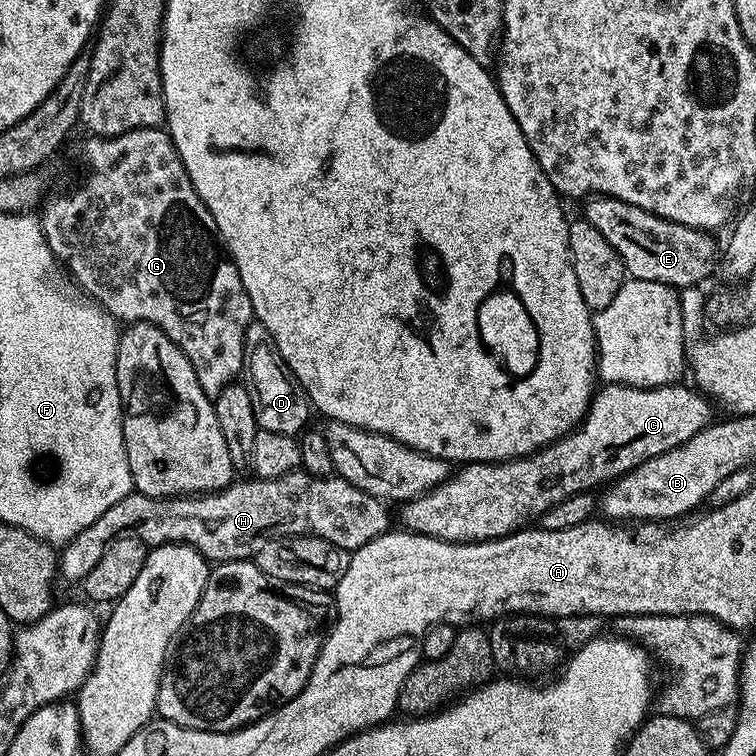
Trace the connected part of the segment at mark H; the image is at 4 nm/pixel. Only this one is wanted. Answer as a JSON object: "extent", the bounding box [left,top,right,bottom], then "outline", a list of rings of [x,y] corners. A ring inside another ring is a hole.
{"extent":[58,470,389,582],"outline":[[[297,470],[290,474],[282,474],[282,478],[266,478],[258,480],[237,479],[218,492],[203,494],[189,494],[186,496],[147,496],[133,490],[122,502],[114,502],[102,518],[96,519],[94,526],[86,526],[82,534],[78,534],[69,544],[63,545],[58,556],[58,572],[68,580],[83,582],[86,574],[94,570],[102,554],[106,554],[106,546],[122,535],[131,533],[142,543],[155,546],[158,544],[189,544],[194,546],[204,559],[209,562],[223,562],[225,560],[246,560],[255,557],[256,552],[267,542],[277,540],[283,536],[321,536],[339,548],[355,550],[366,546],[374,538],[389,531],[388,512],[385,501],[376,496],[366,494],[366,490],[358,490],[350,482],[335,474],[330,476],[311,476],[309,472]]]}

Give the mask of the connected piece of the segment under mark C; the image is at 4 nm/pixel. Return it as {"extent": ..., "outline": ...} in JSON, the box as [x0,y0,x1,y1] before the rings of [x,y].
{"extent":[401,383,713,544],"outline":[[[605,383],[593,395],[584,419],[561,440],[517,460],[463,465],[444,483],[401,507],[403,527],[451,544],[481,544],[529,527],[550,506],[558,506],[558,502],[566,502],[579,492],[592,492],[599,484],[619,480],[642,462],[682,446],[713,423],[709,397],[685,384],[632,388]]]}

